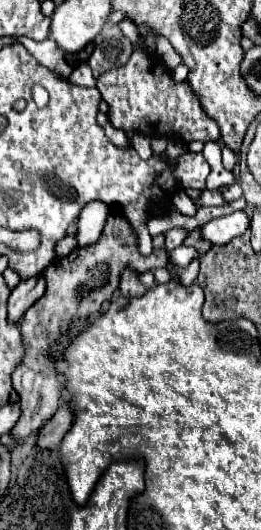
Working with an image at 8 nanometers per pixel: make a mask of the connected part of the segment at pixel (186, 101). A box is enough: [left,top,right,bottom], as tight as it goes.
[97,20,219,142]

